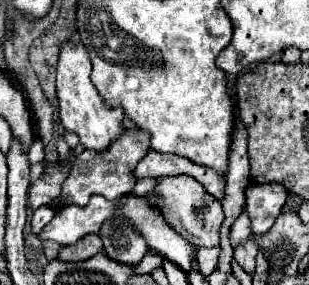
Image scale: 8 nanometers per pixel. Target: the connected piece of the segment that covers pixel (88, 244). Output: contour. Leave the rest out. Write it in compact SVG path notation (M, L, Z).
M88 234L72 246L62 246L58 252L58 260L62 262L82 262L96 256L102 250L102 242L98 234Z

